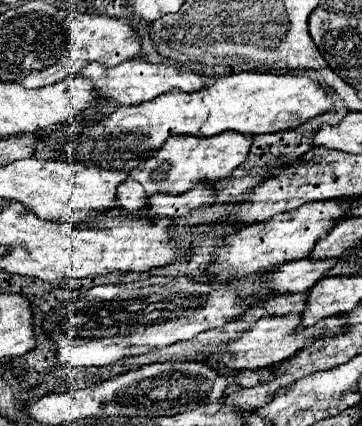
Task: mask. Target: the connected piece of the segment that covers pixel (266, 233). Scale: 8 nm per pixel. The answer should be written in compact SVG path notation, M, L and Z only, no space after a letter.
M335 200L311 202L293 212L277 214L267 222L229 234L221 240L221 246L215 248L215 264L211 264L211 272L215 272L215 276L249 276L265 272L267 268L273 268L289 260L307 258L313 244L319 238L323 238L323 234L327 234L333 228L335 220L339 220L339 216L343 214L345 208Z

